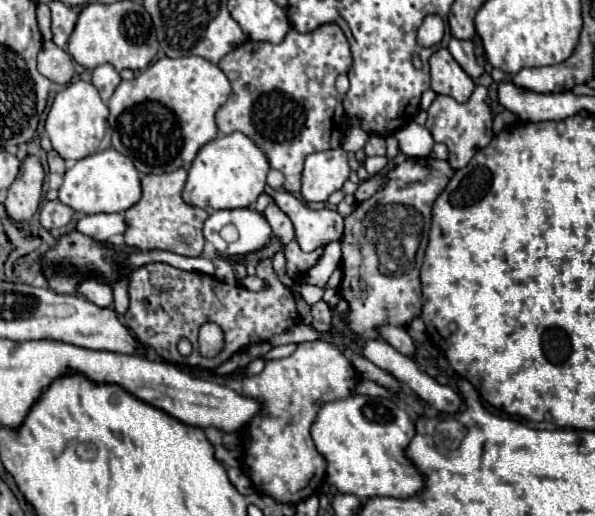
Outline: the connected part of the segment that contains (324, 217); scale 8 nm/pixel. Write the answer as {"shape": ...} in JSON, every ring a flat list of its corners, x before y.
{"shape":[[269,185,265,191,293,221,297,243,303,251,315,251,343,237,343,217,333,209,313,209,287,191,275,191]]}

